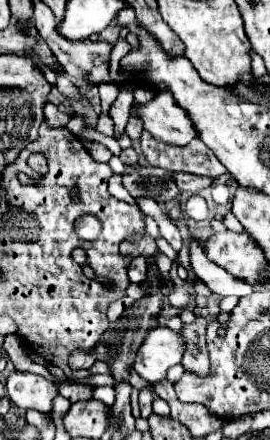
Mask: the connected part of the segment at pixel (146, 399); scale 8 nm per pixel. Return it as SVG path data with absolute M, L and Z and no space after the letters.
M142 388L139 391L139 407L142 412L142 418L147 419L152 414L152 400L154 400L154 392L152 388Z

